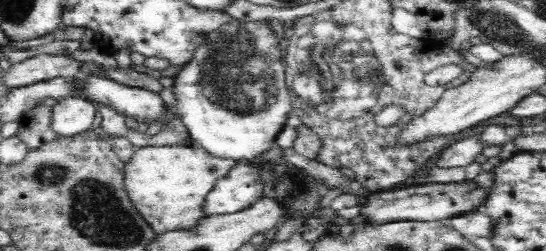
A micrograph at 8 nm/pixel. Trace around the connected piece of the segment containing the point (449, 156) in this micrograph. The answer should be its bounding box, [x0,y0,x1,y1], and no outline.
[438,134,488,167]

